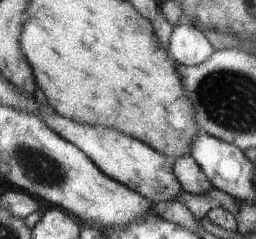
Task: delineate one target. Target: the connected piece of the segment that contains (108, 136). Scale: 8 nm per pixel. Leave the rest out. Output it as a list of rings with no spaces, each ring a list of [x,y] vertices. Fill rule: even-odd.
[[[49,104],[39,105],[39,116],[58,136],[85,152],[104,174],[145,196],[153,203],[175,200],[183,192],[183,186],[173,171],[172,158],[156,152],[156,149],[142,144],[140,140],[134,140],[110,128],[86,126],[78,124],[75,120],[62,118]]]

